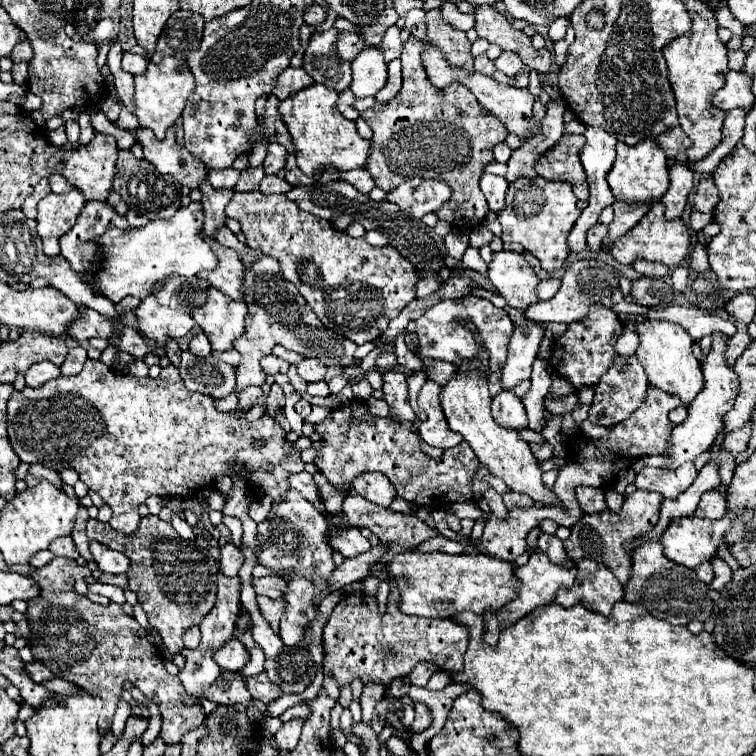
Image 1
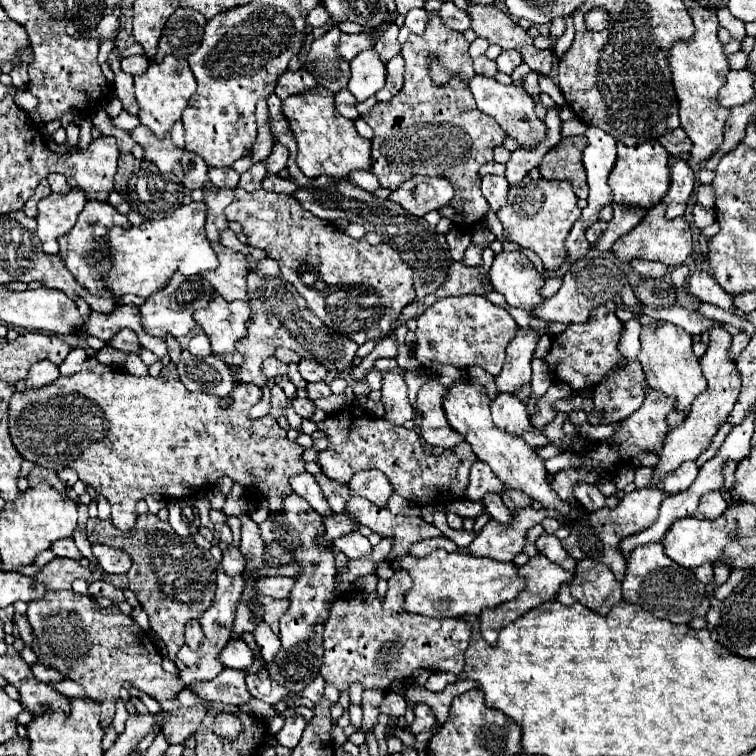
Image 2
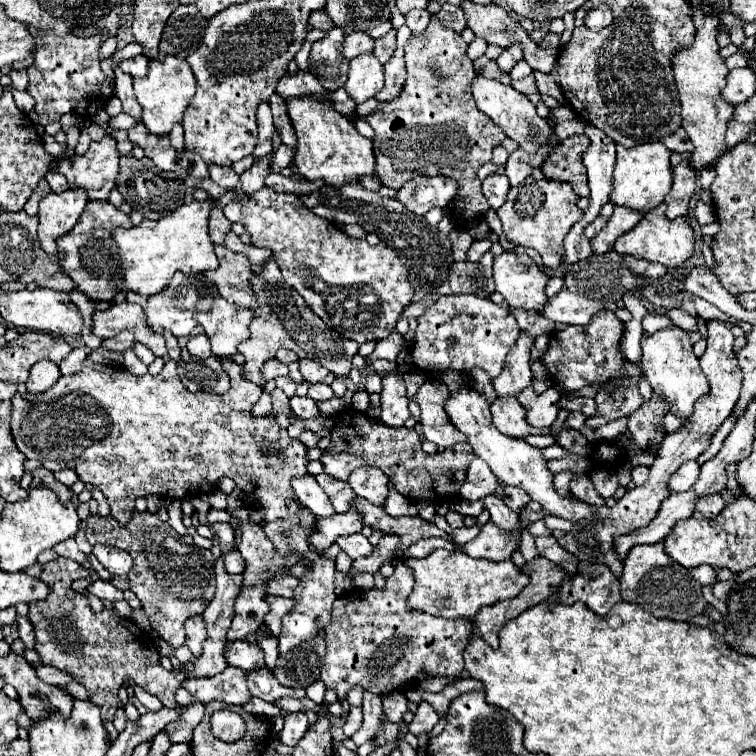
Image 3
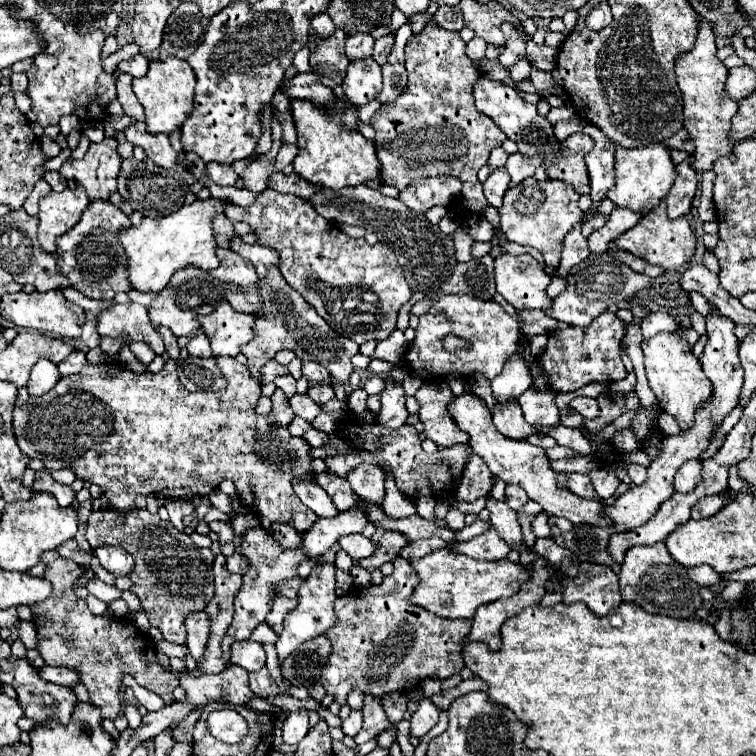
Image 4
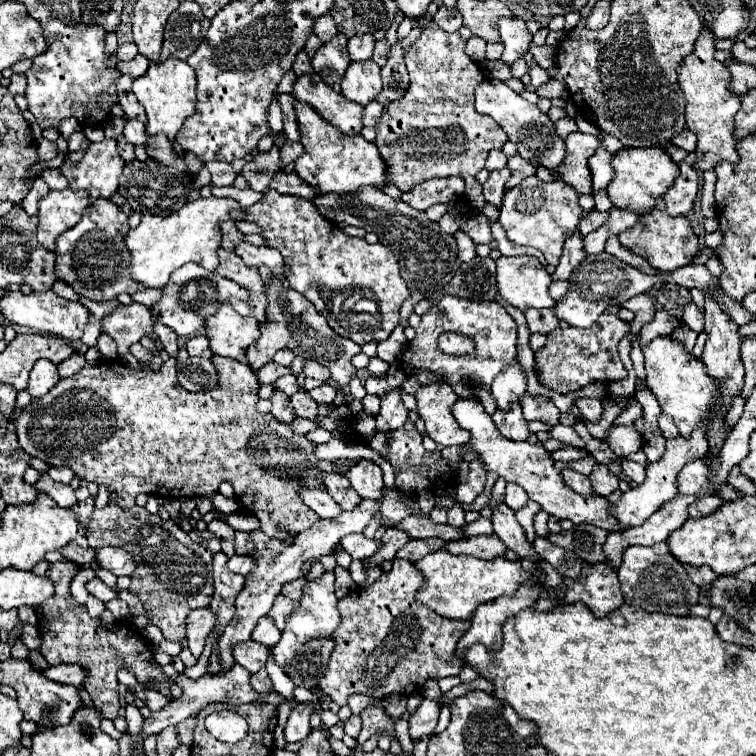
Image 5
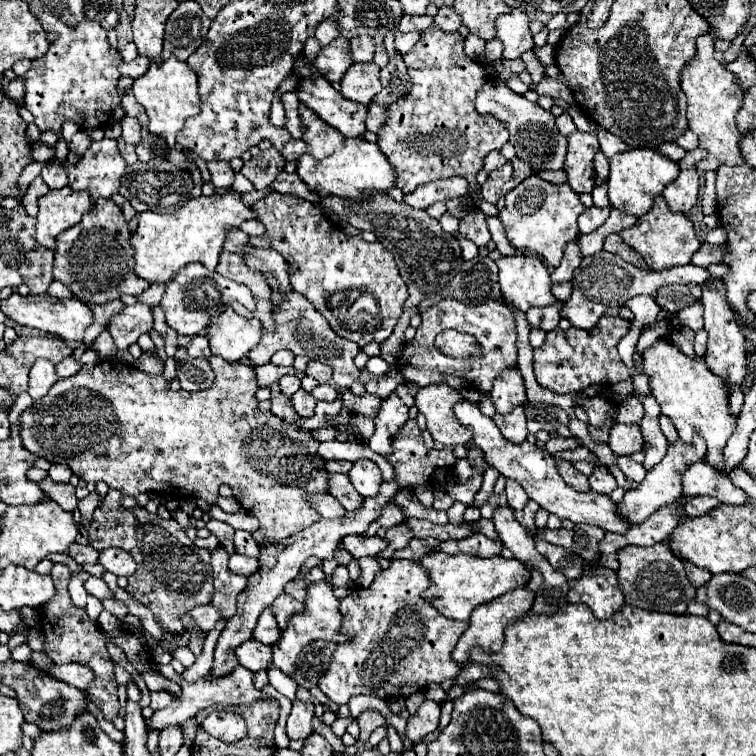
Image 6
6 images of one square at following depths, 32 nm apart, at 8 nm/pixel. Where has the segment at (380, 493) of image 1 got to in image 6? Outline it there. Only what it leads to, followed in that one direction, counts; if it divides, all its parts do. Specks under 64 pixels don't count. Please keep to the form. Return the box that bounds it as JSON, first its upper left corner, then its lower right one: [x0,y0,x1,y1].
[348,460,382,498]

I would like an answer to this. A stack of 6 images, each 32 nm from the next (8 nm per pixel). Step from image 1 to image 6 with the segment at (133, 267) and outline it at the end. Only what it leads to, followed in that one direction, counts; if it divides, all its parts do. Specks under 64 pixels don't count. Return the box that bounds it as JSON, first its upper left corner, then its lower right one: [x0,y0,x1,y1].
[130,194,256,284]

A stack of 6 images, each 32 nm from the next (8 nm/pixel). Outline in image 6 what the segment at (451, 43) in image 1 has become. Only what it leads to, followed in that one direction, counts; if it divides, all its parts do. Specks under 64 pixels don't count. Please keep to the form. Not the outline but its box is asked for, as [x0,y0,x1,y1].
[378,26,508,192]

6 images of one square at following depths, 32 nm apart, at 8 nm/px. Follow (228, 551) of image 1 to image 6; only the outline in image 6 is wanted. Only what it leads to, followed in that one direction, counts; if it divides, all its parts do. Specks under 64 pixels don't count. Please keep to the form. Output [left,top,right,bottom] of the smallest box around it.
[230,554,258,576]

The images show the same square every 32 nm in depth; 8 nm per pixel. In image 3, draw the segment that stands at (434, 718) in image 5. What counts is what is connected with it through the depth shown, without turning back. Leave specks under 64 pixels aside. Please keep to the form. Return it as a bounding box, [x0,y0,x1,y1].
[410,702,438,736]

